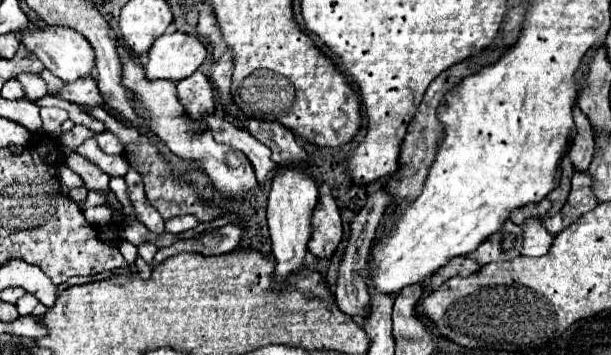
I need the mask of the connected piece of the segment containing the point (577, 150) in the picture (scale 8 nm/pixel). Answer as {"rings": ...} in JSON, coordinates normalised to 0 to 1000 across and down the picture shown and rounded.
{"rings":[[[941,290],[941,307],[938,307],[938,324],[941,324],[941,352],[944,352],[944,375],[931,408],[931,448],[938,454],[941,476],[944,482],[957,482],[971,448],[971,358],[967,346],[961,341],[961,324],[954,324],[954,313],[948,307],[948,296]]]}

